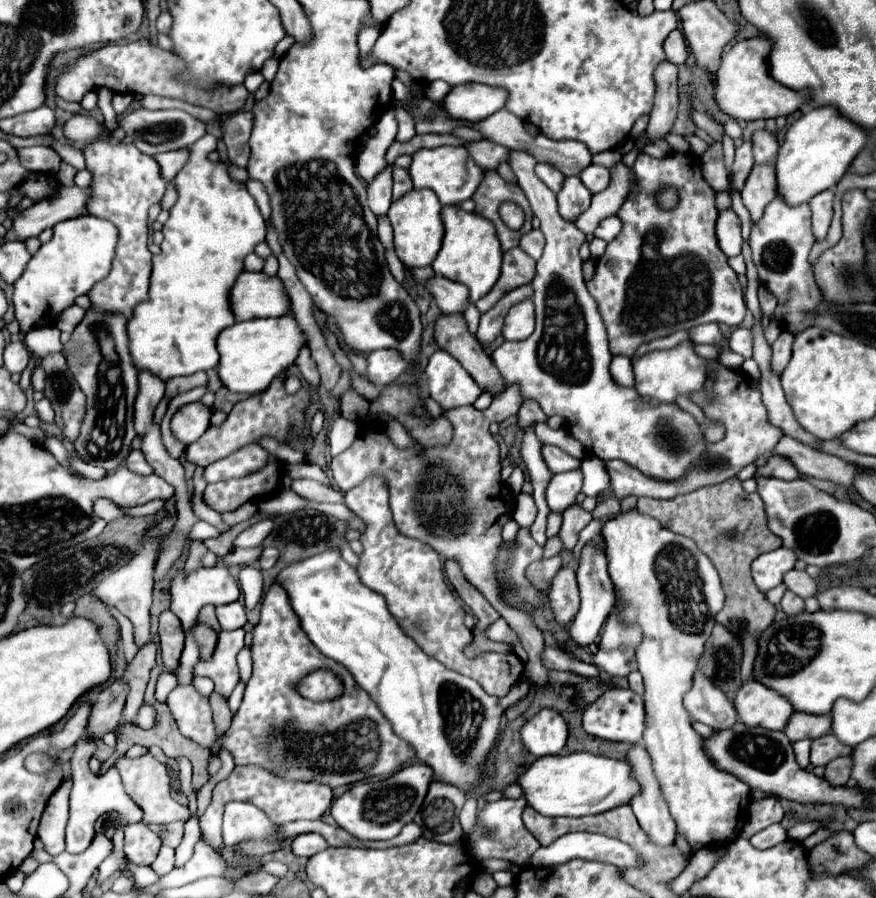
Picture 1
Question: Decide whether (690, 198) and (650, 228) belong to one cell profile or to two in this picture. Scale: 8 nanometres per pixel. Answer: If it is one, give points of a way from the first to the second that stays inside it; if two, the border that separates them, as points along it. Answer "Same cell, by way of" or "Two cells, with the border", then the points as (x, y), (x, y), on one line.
Same cell, by way of (672, 215)

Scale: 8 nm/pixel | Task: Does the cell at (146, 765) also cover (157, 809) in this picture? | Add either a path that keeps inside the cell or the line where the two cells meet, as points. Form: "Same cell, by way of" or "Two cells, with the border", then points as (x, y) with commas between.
Same cell, by way of (147, 789)

